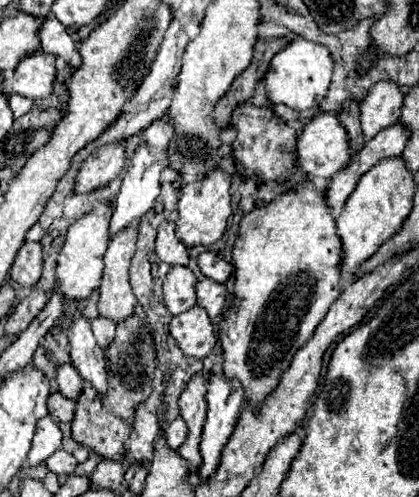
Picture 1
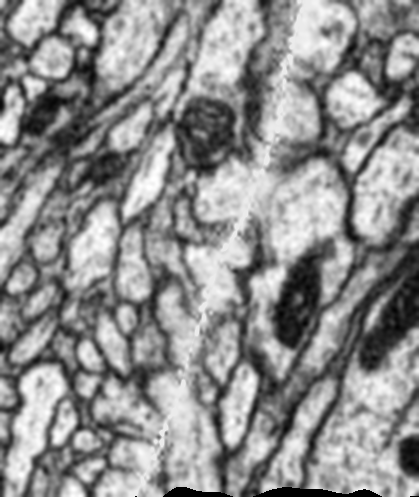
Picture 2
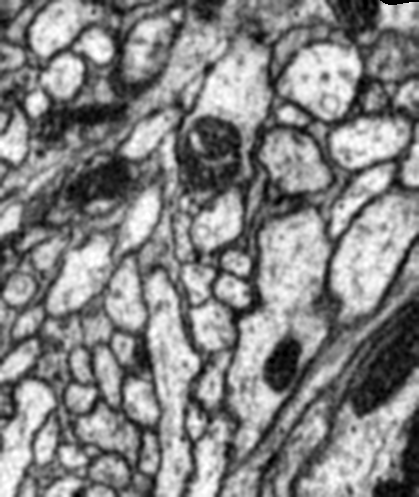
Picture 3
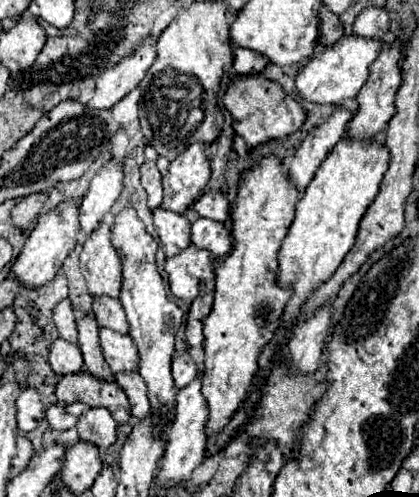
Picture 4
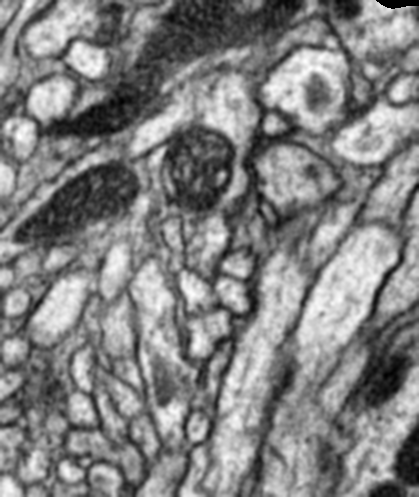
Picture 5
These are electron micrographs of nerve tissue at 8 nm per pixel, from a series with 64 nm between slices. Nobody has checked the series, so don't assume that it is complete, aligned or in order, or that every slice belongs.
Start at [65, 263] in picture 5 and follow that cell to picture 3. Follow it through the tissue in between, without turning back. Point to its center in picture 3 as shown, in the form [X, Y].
[44, 256]

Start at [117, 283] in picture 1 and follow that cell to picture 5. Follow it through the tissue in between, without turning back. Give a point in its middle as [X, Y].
[119, 336]

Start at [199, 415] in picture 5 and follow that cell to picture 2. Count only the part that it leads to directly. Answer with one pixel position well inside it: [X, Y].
[209, 392]

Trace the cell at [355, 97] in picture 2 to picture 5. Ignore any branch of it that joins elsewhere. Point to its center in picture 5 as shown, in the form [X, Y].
[370, 141]

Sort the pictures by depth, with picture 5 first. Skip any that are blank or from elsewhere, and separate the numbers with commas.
5, 4, 3, 2, 1

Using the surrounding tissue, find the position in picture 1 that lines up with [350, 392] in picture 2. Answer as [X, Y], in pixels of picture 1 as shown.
[323, 438]

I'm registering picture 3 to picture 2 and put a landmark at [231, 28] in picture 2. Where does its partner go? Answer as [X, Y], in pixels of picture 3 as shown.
[241, 51]

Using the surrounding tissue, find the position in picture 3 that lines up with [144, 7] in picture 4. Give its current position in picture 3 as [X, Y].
[189, 57]

